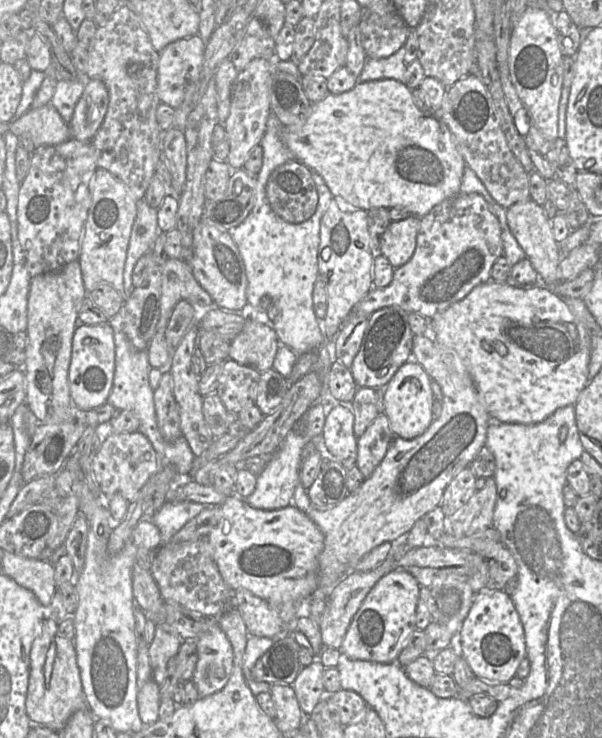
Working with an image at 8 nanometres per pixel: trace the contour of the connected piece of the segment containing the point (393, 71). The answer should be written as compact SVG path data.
M405 46L401 47L390 57L383 59L367 58L359 82L380 79L395 79L405 84L406 64L404 62Z

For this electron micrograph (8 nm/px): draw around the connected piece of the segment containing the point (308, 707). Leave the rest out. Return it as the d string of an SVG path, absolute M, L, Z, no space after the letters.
M313 662L302 667L291 685L303 715L310 715L317 703L326 695L323 685L324 669L321 662Z

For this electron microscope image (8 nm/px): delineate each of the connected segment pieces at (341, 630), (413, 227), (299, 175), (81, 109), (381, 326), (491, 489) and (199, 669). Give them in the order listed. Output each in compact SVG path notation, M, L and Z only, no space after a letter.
M406 534L401 535L398 539L392 541L391 543L392 548L388 553L387 558L377 567L366 572L351 571L329 591L329 596L326 600L326 605L319 625L324 647L339 649L354 615L360 608L367 594L379 581L379 579L394 570L396 562L408 550L406 545Z
M409 216L400 221L392 221L380 240L379 254L383 255L396 269L405 265L413 256L420 218Z
M290 160L273 170L265 192L272 211L292 224L311 218L318 205L311 170L298 160Z
M86 79L84 91L68 124L70 138L91 142L104 120L108 104L106 85L99 79Z
M386 307L374 312L368 319L359 352L349 368L356 385L384 389L398 369L412 360L413 337L406 311L399 307Z
M494 477L486 478L482 489L451 517L444 519L445 532L455 537L465 537L493 525L493 513L497 498Z
M219 624L197 638L198 661L193 673L199 697L208 697L227 684L233 667L233 649Z

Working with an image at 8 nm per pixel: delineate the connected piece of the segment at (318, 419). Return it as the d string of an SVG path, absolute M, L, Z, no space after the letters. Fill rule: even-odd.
M314 404L303 414L300 428L294 428L286 435L278 449L269 457L263 471L257 475L256 487L245 501L252 507L262 510L275 510L293 504L293 494L300 483L300 470L302 466L302 452L313 437L323 432L325 418L329 414L330 406Z

